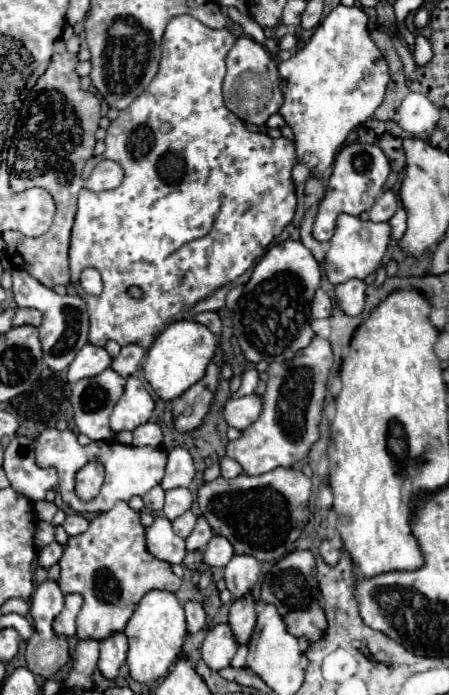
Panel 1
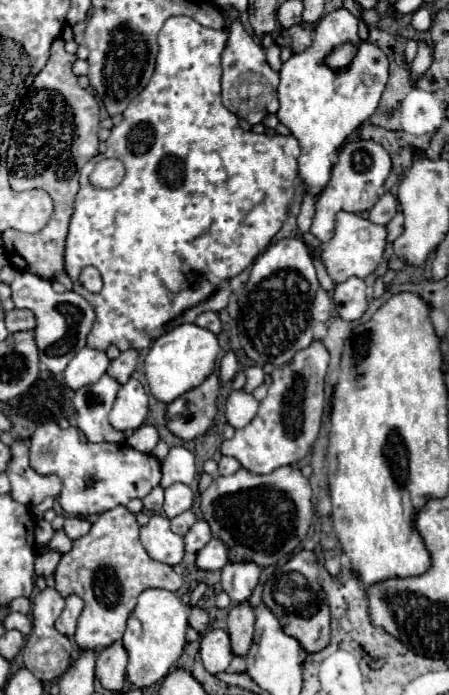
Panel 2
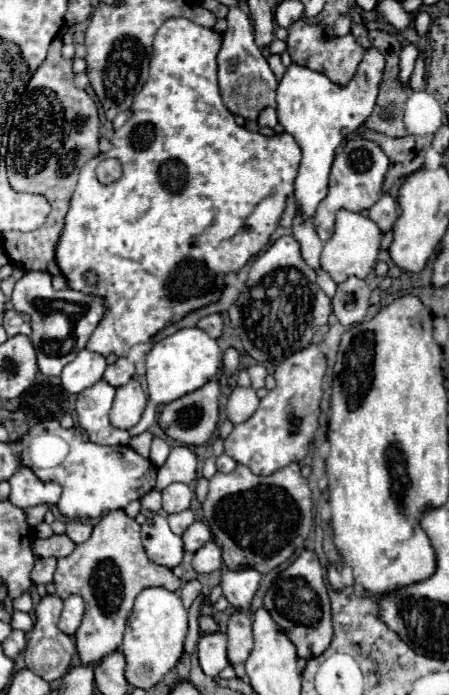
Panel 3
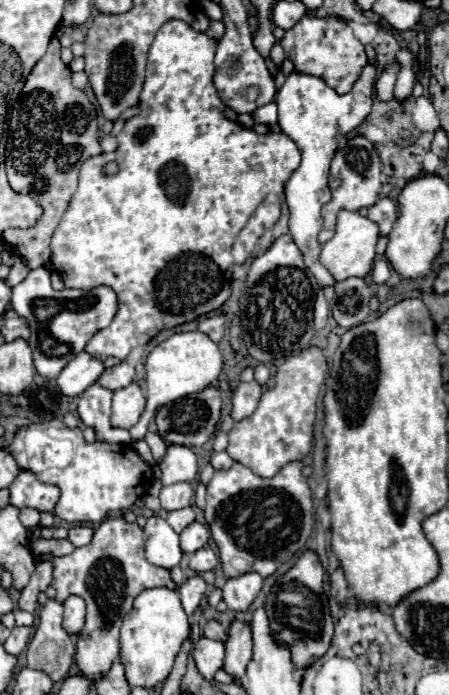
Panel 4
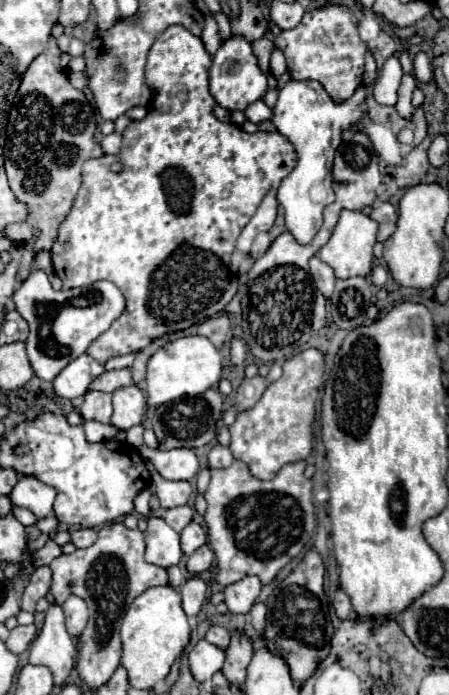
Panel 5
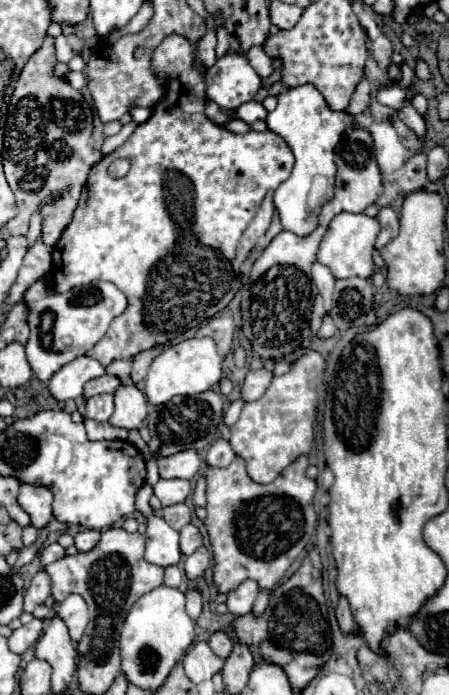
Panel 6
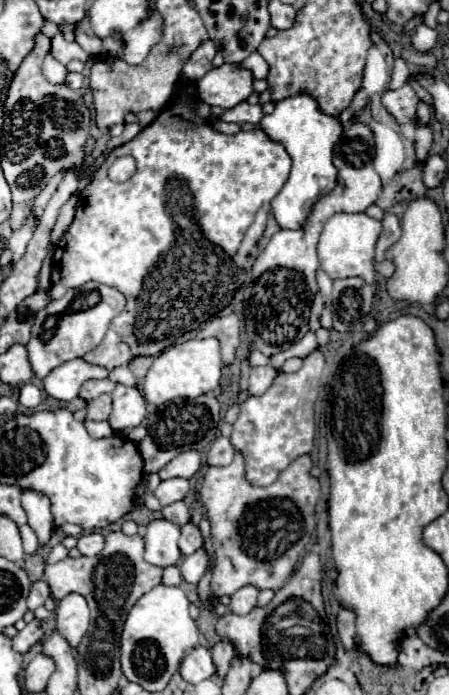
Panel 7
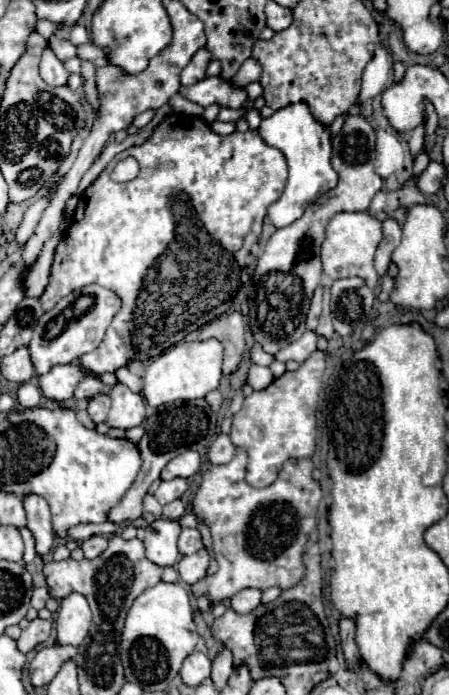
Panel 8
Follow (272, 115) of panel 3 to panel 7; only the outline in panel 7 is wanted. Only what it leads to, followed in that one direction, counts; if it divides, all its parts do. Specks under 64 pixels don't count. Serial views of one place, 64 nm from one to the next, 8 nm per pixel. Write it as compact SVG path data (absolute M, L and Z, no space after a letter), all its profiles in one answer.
M240 102L238 106L226 110L222 114L222 120L224 122L238 122L238 124L244 124L244 122L256 124L256 122L262 120L262 116L264 116L264 112L258 104L254 106L254 104L248 104L248 102Z

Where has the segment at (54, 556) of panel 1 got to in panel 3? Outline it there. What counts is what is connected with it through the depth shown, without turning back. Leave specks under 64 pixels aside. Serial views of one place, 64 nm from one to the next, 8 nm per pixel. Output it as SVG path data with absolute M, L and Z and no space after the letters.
M38 558L32 570L32 578L36 584L48 584L52 580L52 574L56 570L56 558Z

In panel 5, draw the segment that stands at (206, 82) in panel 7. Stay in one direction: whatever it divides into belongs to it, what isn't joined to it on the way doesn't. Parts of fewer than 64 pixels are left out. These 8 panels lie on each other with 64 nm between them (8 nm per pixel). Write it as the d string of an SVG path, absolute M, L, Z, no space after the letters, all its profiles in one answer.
M232 34L230 38L226 38L220 44L218 52L214 54L214 62L210 68L210 92L222 108L240 110L240 112L244 112L250 104L254 104L266 96L268 78L260 70L252 44L246 38L240 38L240 34Z

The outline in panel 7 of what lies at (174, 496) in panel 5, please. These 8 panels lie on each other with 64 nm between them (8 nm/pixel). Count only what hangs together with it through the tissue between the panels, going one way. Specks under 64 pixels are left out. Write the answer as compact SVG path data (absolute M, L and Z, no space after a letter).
M170 478L170 480L162 480L158 484L158 488L154 490L154 496L160 500L162 506L168 506L172 502L182 500L190 490L190 484L186 478Z

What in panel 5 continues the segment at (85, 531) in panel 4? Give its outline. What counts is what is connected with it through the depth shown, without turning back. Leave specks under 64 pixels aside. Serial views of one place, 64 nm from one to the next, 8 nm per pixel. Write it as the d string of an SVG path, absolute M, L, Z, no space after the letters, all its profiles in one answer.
M80 528L80 530L70 532L72 544L74 544L76 548L88 548L88 546L92 546L94 540L96 540L96 534L98 534L98 532L96 532L94 528Z

